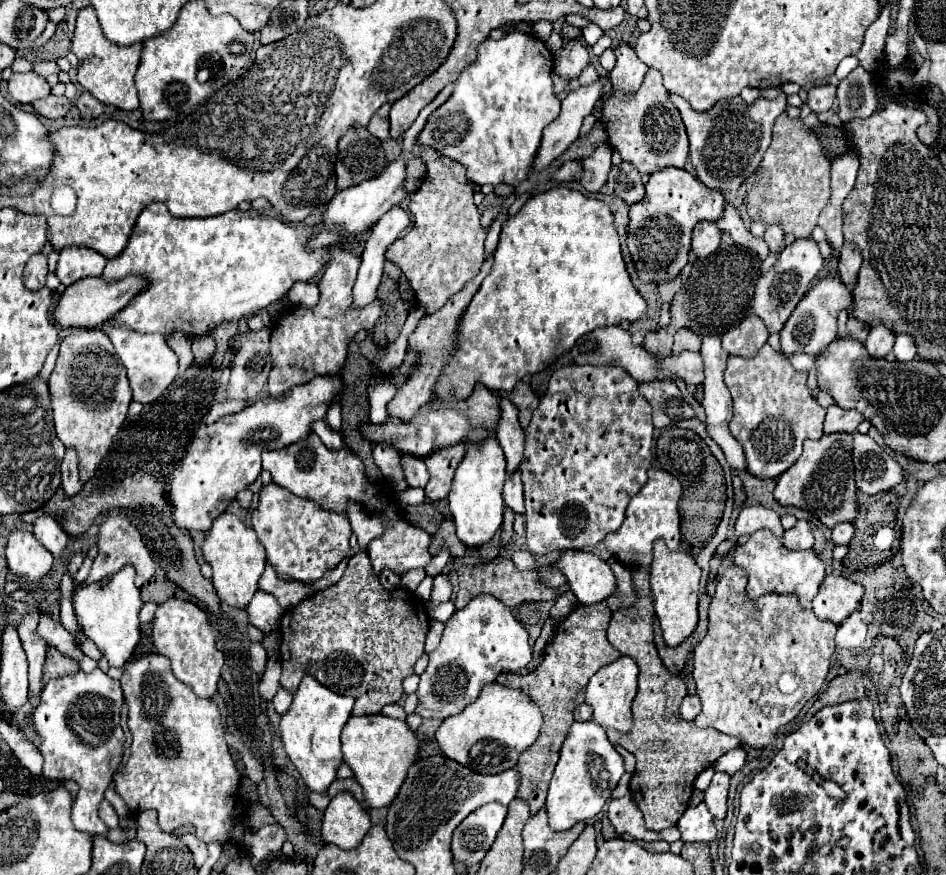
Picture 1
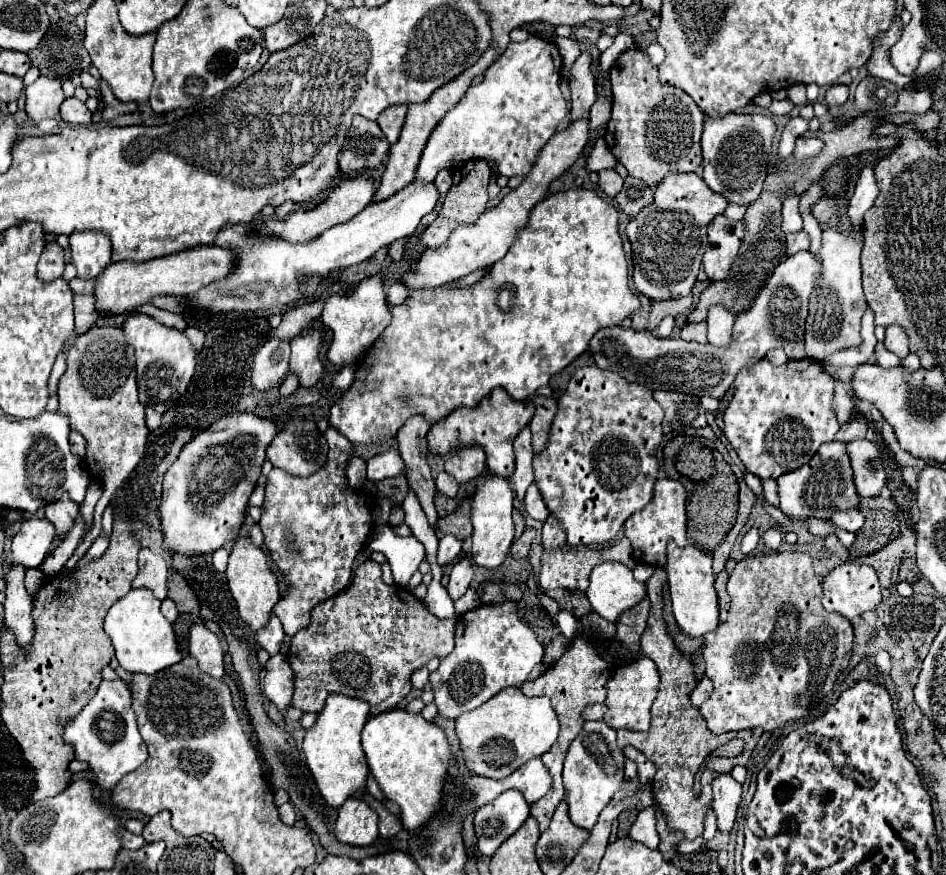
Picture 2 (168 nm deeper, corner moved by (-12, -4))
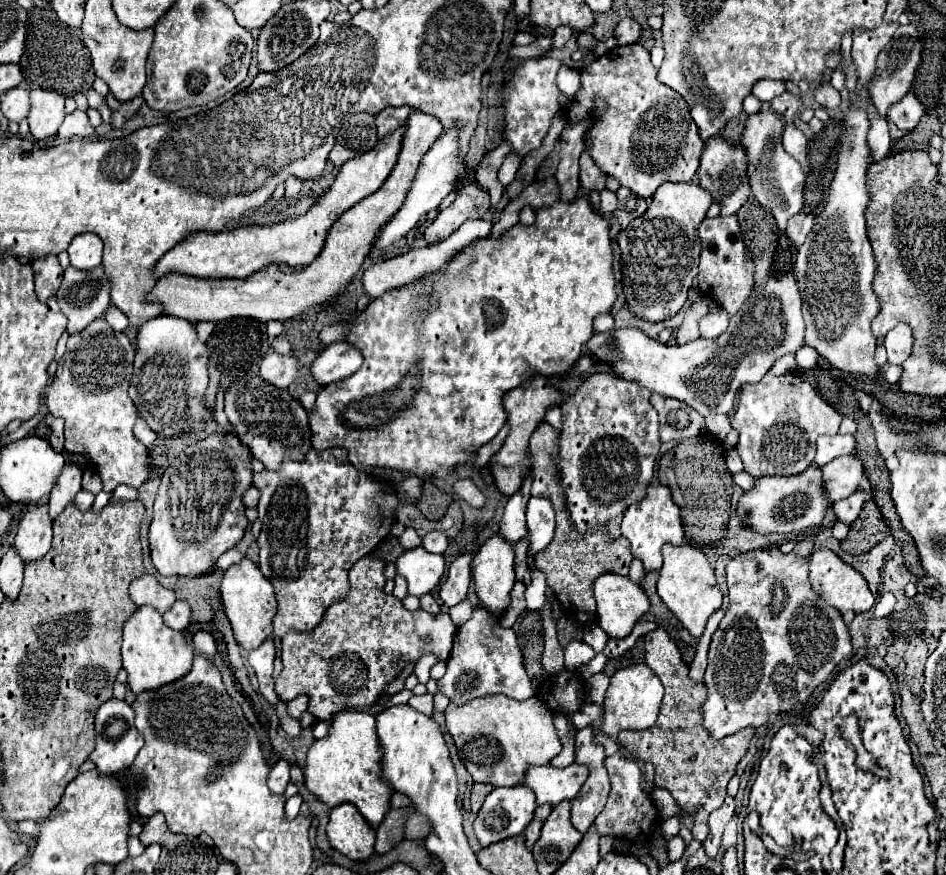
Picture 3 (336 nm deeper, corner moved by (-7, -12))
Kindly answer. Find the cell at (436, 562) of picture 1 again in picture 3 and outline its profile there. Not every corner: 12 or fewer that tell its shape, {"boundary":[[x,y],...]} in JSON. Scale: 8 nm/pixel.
{"boundary":[[439,530],[423,536],[423,548],[433,554],[447,550],[449,538]]}

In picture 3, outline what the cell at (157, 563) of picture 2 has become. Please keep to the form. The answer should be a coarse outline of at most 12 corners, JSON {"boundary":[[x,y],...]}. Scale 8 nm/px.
{"boundary":[[145,574],[129,588],[137,606],[165,614],[175,594]]}

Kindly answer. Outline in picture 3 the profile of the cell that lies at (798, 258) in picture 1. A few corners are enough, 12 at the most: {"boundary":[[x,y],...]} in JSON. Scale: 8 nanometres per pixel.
{"boundary":[[793,274],[757,286],[713,340],[593,334],[617,376],[729,414],[803,346]]}

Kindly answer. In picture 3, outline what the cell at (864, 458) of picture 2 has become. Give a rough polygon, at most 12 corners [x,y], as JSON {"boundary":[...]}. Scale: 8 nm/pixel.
{"boundary":[[857,456],[821,466],[829,504],[851,496],[863,478]]}

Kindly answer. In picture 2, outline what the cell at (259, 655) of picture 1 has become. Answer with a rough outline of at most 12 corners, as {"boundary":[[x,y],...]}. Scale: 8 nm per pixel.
{"boundary":[[284,654],[264,666],[264,694],[284,712],[294,684]]}

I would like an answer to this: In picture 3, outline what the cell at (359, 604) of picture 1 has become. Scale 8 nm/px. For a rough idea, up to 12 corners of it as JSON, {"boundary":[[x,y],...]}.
{"boundary":[[361,558],[349,596],[281,638],[283,702],[329,720],[373,706],[399,668],[447,660],[449,614],[383,592]]}

